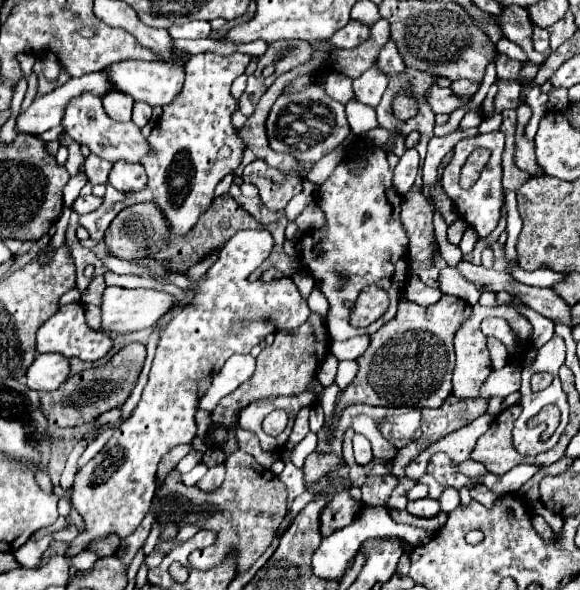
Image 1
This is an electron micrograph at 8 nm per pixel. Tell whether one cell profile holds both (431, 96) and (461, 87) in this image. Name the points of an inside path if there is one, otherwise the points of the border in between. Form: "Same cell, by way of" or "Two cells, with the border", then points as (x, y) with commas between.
Two cells, with the border (449, 88), (456, 95), (471, 97)

